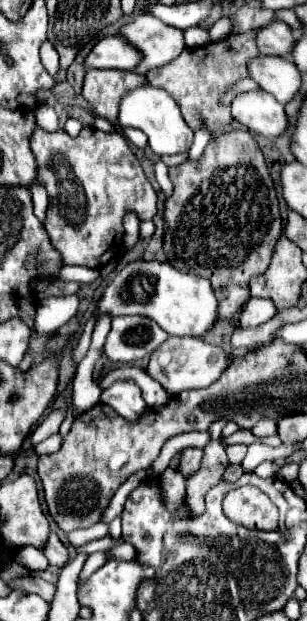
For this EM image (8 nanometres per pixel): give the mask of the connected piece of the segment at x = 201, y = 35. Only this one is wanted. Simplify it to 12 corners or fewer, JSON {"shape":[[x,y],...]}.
{"shape":[[187,28],[185,44],[205,46],[209,44],[207,28]]}

